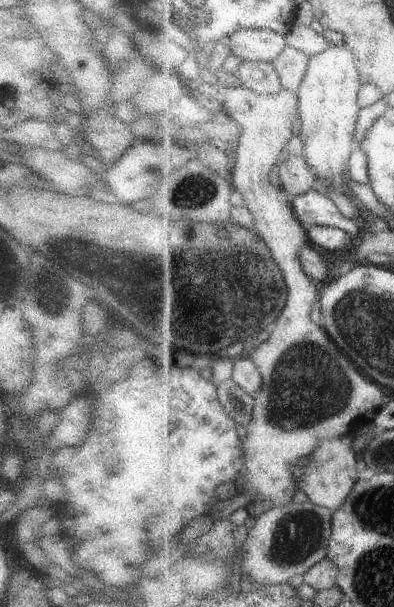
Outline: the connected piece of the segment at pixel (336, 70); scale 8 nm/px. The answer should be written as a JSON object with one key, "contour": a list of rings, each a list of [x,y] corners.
{"contour":[[[345,44],[342,45],[336,45],[336,47],[331,47],[330,49],[327,49],[326,52],[315,55],[311,59],[311,64],[309,65],[309,70],[307,71],[307,74],[305,75],[304,81],[301,83],[300,89],[298,91],[299,96],[301,97],[300,102],[300,116],[301,121],[303,124],[301,125],[301,136],[304,138],[306,147],[305,147],[305,156],[308,158],[308,161],[310,162],[310,165],[316,170],[316,173],[320,178],[333,178],[333,181],[335,184],[342,188],[342,191],[344,193],[347,193],[347,190],[344,189],[344,168],[346,167],[348,169],[348,173],[350,175],[349,171],[349,165],[351,164],[351,157],[354,155],[355,150],[357,148],[357,144],[354,143],[354,137],[356,137],[356,127],[358,127],[358,113],[360,113],[361,105],[359,104],[359,93],[360,90],[363,88],[363,79],[361,77],[361,73],[359,70],[359,59],[355,56],[355,53],[351,51],[351,49],[348,49]]]}

